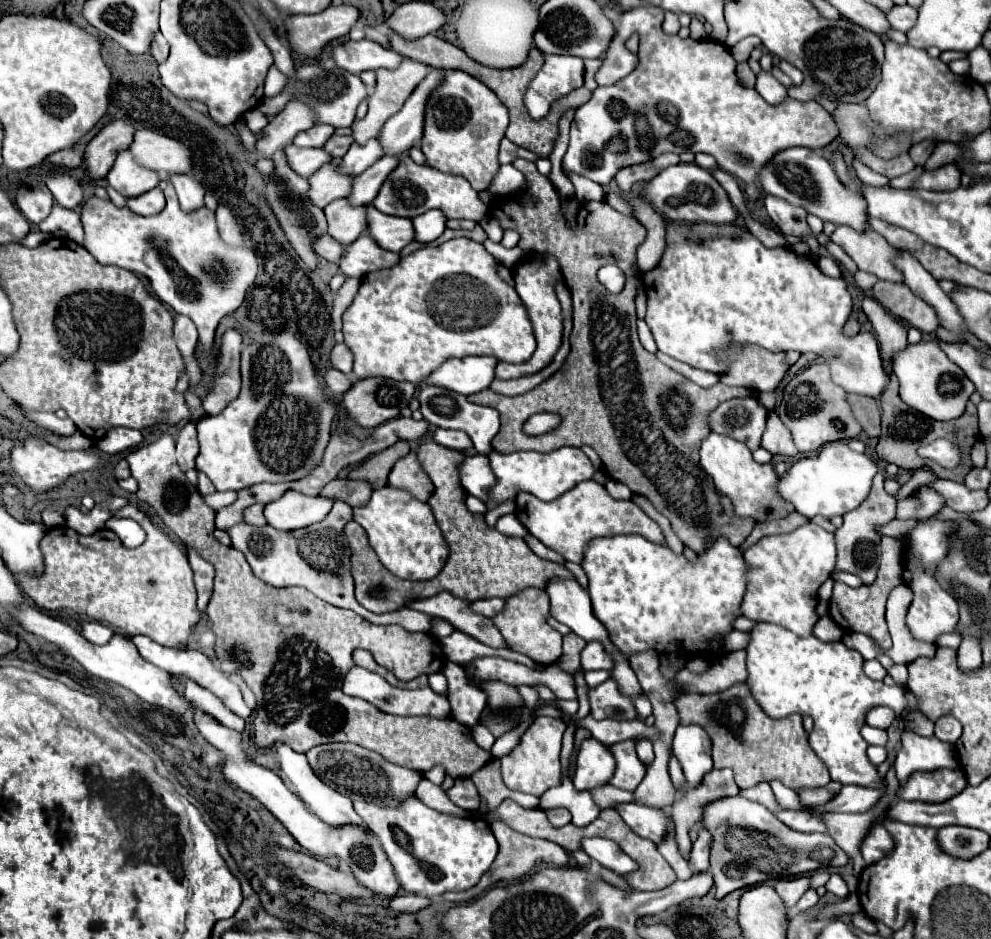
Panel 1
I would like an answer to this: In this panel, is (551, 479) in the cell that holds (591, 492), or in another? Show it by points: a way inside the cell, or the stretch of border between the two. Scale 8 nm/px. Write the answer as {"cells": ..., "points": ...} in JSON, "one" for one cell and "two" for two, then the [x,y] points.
{"cells":"two","points":[[516,501],[521,493],[534,495],[536,498],[540,498],[540,500],[552,501],[568,492],[568,490],[573,490],[580,482],[592,479]]}

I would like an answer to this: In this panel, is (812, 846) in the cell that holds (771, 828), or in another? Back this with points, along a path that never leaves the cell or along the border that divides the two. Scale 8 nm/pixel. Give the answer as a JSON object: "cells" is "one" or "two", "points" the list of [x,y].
{"cells":"one","points":[[792,841]]}

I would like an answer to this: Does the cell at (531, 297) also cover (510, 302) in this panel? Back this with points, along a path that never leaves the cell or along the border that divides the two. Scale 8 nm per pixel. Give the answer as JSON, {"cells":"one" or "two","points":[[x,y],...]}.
{"cells":"two","points":[[499,361],[521,364],[522,362],[527,362],[536,349],[536,339],[534,338],[528,313],[514,287]]}

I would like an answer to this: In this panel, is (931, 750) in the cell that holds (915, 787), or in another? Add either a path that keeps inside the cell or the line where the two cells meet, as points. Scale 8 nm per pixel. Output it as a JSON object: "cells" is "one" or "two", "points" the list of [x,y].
{"cells":"two","points":[[912,774],[914,772],[919,771],[935,772],[938,770],[945,769],[957,770],[960,768]]}

